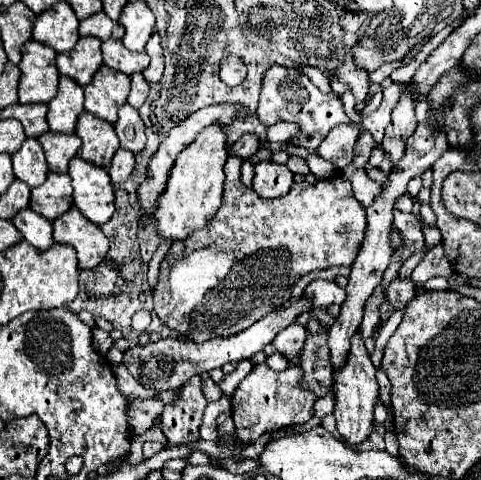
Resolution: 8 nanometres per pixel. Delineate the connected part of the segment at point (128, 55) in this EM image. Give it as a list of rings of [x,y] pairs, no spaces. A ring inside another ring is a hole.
[[[118,40],[102,42],[104,64],[132,76],[134,72],[142,72],[148,66],[148,56],[144,52],[130,52]]]

